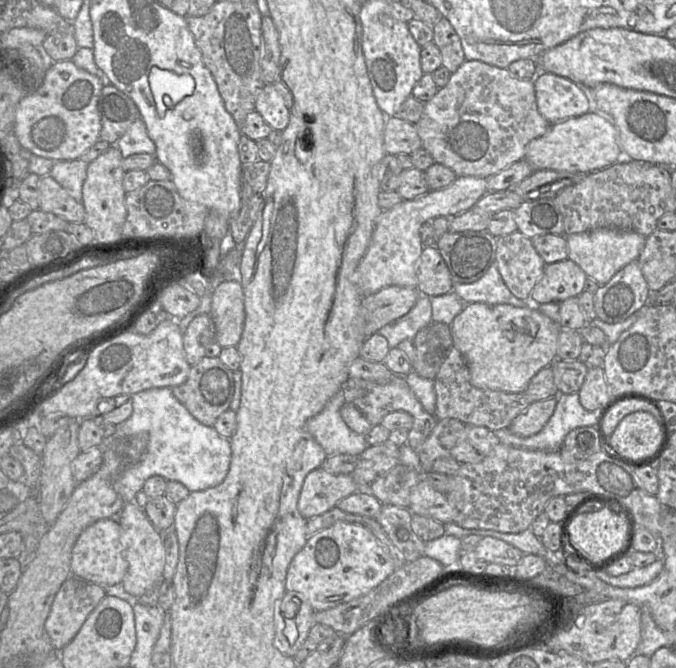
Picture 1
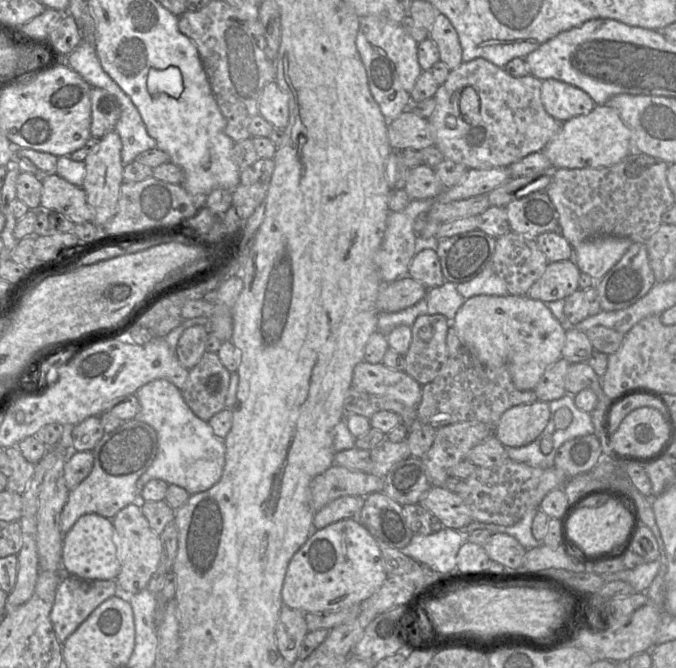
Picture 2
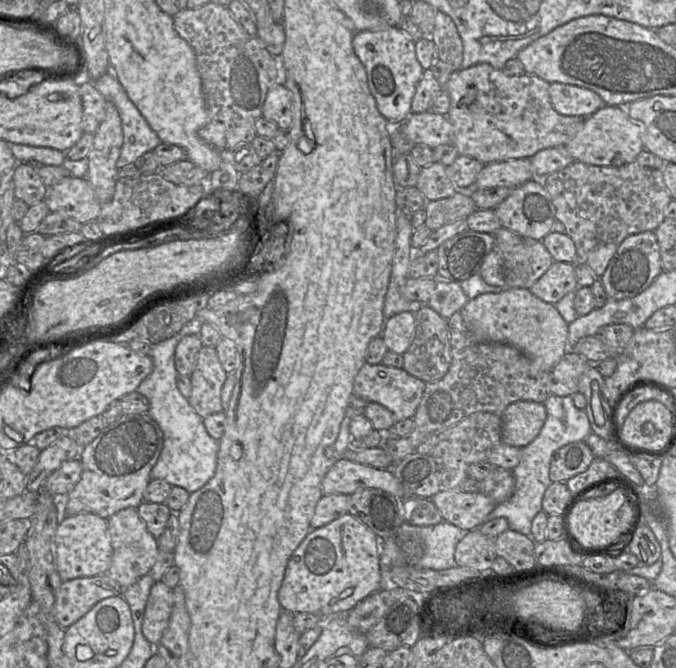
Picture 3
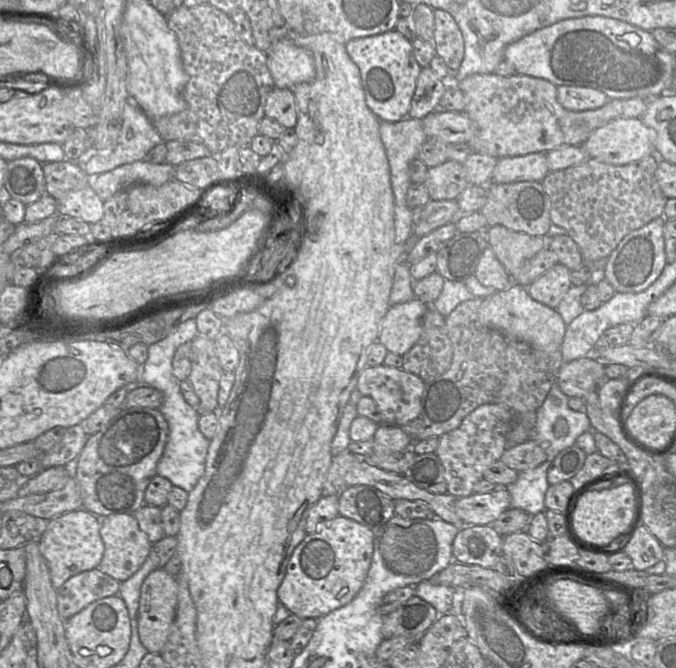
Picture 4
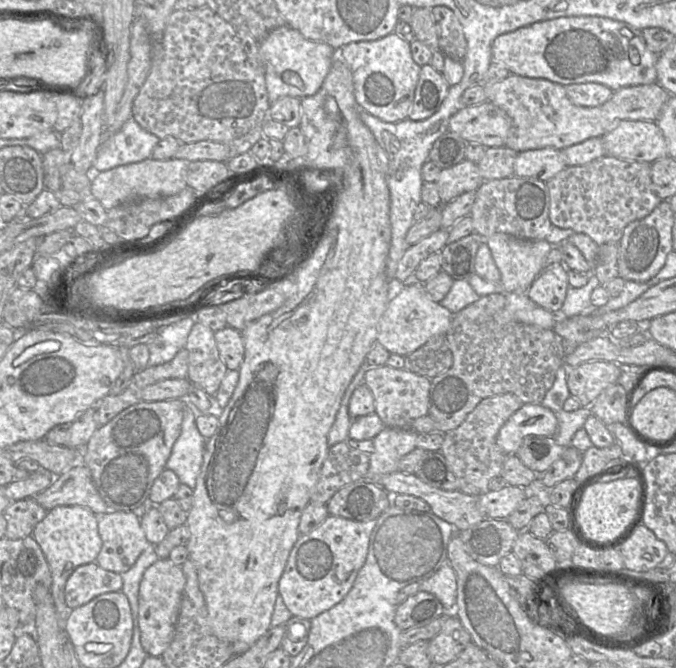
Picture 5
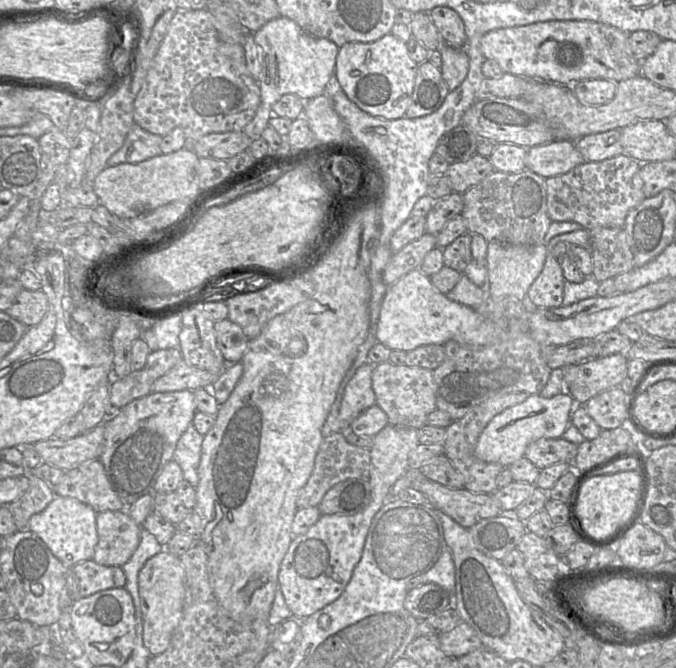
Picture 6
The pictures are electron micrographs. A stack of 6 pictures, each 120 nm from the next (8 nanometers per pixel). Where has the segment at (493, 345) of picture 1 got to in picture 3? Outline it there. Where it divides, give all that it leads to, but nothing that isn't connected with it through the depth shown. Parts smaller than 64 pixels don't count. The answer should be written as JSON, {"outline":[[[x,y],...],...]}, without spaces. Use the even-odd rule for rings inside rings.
{"outline":[[[505,287],[499,293],[484,293],[469,300],[460,310],[465,327],[476,342],[507,343],[521,351],[531,362],[531,376],[551,372],[568,351],[568,323],[554,304],[544,302],[529,289]]]}

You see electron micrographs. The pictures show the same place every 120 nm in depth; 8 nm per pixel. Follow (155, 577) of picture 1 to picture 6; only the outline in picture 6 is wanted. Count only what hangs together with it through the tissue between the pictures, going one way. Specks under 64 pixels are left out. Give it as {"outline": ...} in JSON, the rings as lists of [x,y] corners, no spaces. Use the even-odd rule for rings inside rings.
{"outline":[[[121,511],[96,515],[98,542],[92,561],[102,566],[122,567],[134,554],[142,527]]]}

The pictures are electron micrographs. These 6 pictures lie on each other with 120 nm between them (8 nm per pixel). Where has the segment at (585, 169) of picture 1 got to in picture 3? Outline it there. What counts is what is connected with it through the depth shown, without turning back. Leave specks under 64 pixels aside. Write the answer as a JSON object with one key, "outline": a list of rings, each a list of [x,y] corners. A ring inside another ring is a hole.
{"outline":[[[603,105],[585,119],[583,128],[565,145],[575,161],[596,166],[619,167],[634,161],[644,150],[642,127],[633,121],[625,107]]]}

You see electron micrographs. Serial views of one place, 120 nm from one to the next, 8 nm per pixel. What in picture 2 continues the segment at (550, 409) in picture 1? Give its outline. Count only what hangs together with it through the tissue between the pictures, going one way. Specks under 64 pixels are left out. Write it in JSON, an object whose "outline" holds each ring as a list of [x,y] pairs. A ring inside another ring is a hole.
{"outline":[[[537,401],[509,408],[495,427],[495,436],[505,447],[523,447],[533,442],[550,418],[549,402]]]}

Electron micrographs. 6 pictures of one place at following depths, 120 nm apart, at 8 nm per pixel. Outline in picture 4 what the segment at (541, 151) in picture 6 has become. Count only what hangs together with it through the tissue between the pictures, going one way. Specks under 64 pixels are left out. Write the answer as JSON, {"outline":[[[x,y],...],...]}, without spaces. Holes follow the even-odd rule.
{"outline":[[[534,152],[499,158],[492,173],[492,182],[542,181],[549,173],[546,153]]]}

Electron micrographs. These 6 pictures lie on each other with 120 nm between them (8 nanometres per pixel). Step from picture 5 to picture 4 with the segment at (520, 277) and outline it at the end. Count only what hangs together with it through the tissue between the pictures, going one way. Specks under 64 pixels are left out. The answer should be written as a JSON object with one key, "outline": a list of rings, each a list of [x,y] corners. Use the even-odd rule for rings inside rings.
{"outline":[[[502,225],[487,227],[488,246],[512,277],[523,264],[547,246],[548,236],[513,231]]]}

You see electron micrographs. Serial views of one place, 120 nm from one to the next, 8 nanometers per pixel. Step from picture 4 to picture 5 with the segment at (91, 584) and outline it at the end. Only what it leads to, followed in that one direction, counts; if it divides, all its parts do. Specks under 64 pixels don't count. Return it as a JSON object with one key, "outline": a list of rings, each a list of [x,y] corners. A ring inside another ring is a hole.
{"outline":[[[96,563],[81,565],[65,584],[65,603],[73,610],[102,594],[121,591],[122,586],[120,574],[104,570]]]}

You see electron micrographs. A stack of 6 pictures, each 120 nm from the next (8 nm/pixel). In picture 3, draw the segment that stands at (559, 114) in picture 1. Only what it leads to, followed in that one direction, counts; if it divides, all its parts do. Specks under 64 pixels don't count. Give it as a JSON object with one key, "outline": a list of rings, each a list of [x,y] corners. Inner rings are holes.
{"outline":[[[549,83],[553,108],[562,115],[588,117],[604,105],[593,90],[573,84]]]}

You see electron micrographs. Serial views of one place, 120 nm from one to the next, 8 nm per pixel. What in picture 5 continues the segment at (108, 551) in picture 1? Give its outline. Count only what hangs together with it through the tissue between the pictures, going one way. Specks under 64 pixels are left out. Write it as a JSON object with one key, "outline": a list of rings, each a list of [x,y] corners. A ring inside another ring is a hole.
{"outline":[[[59,506],[47,511],[44,519],[35,526],[32,533],[50,568],[51,595],[59,624],[64,631],[65,623],[71,612],[65,603],[65,584],[74,569],[96,562],[102,547],[102,540],[98,533],[98,518],[91,511],[79,506]]]}

